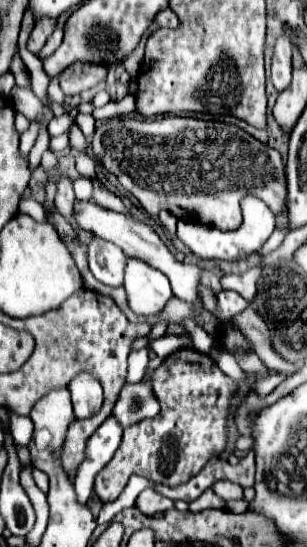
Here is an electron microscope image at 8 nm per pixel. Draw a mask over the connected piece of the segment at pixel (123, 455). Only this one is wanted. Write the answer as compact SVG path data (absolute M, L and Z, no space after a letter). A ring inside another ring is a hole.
M174 351L168 355L168 371L150 371L148 373L148 385L152 387L158 403L160 403L160 413L154 419L142 419L130 427L124 429L122 443L112 457L112 461L96 475L94 483L94 493L100 497L100 501L114 501L126 487L130 475L142 475L148 479L154 479L158 483L166 483L170 487L186 483L190 477L194 477L204 465L210 455L218 455L226 447L226 413L230 407L230 397L236 393L236 383L226 377L218 367L212 367L212 359L206 355L196 353L180 353Z

